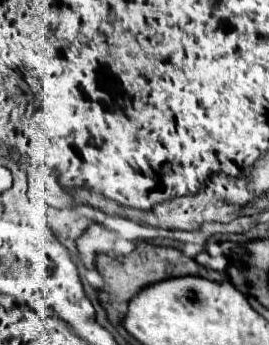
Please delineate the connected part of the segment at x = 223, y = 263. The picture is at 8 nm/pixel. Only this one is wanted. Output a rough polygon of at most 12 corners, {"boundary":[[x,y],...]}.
{"boundary":[[205,256],[205,266],[223,272],[229,266],[225,256]]}

